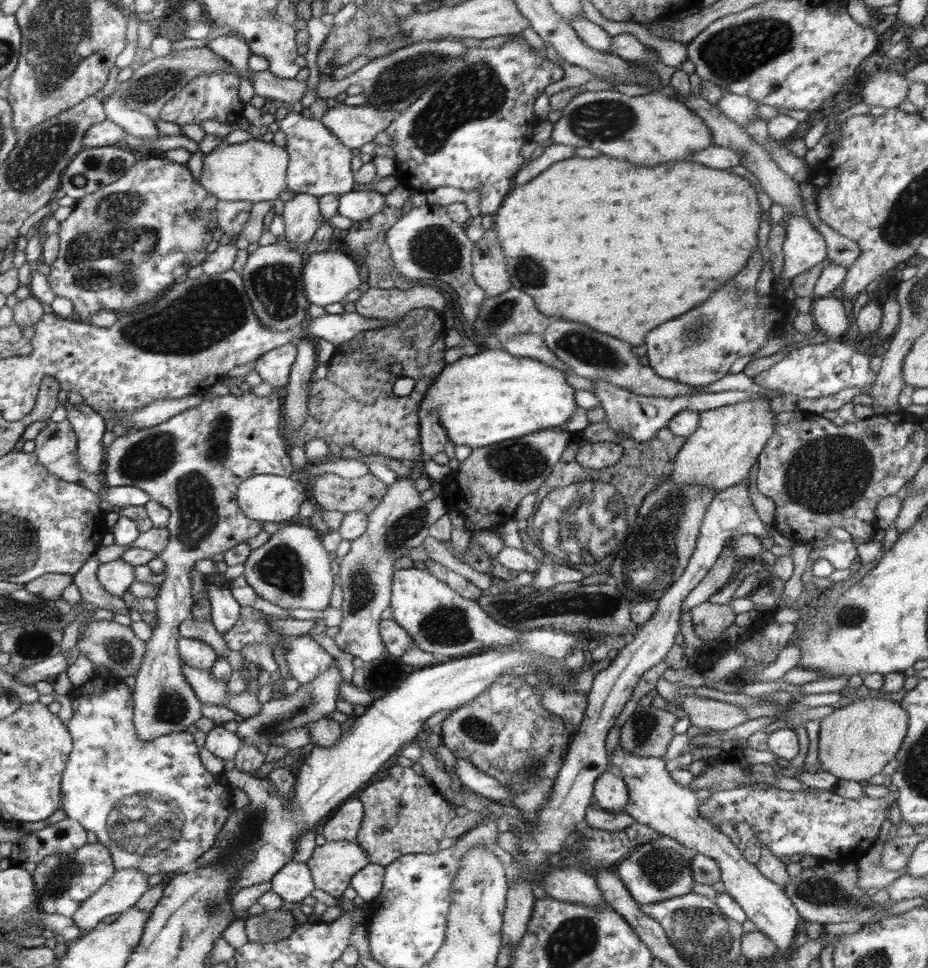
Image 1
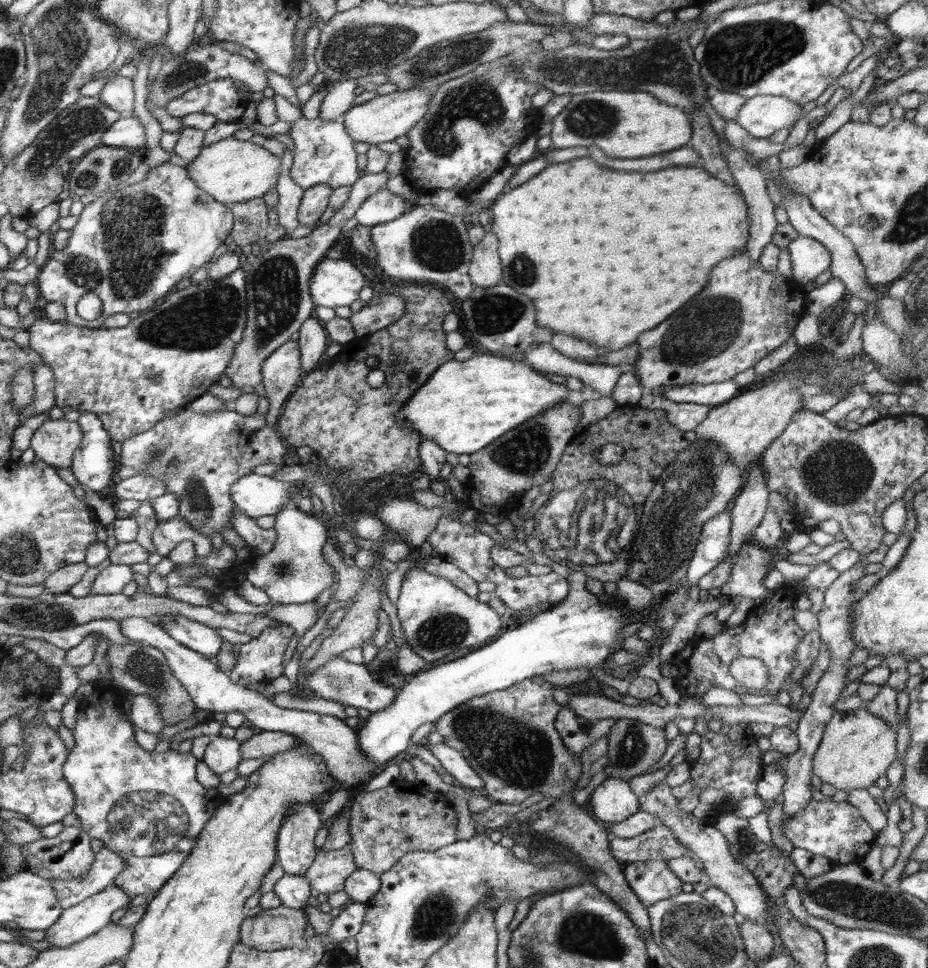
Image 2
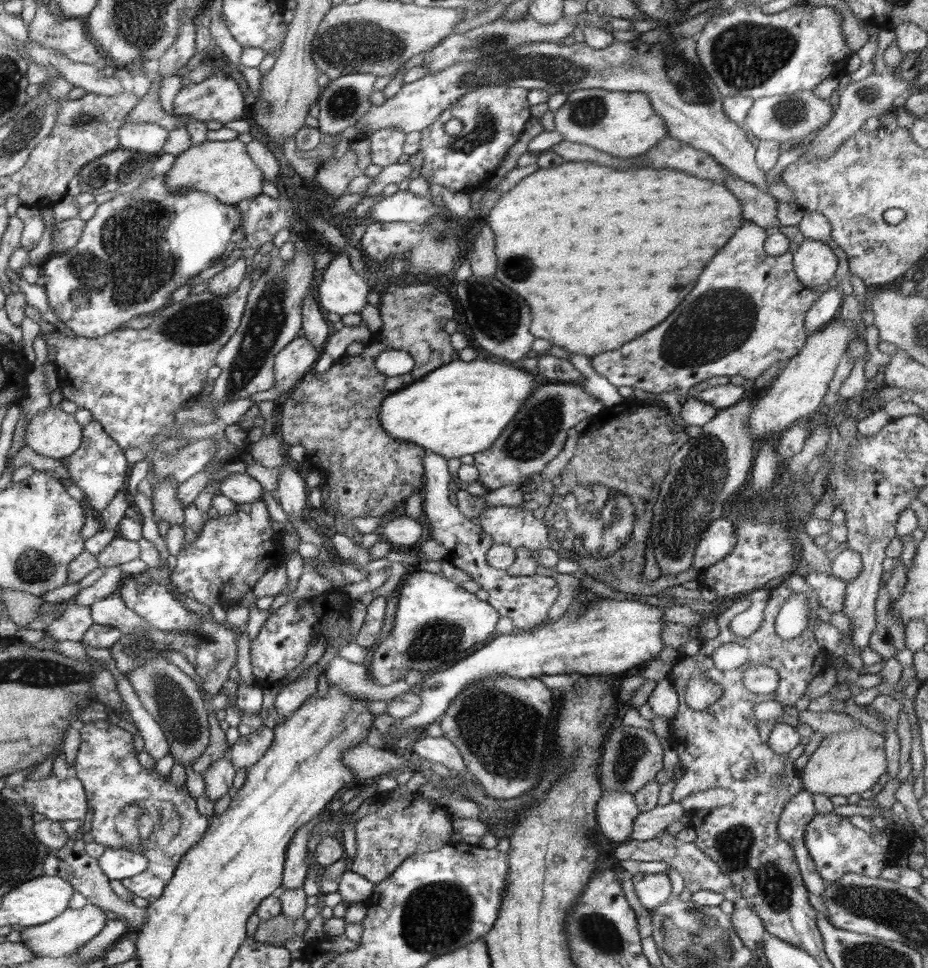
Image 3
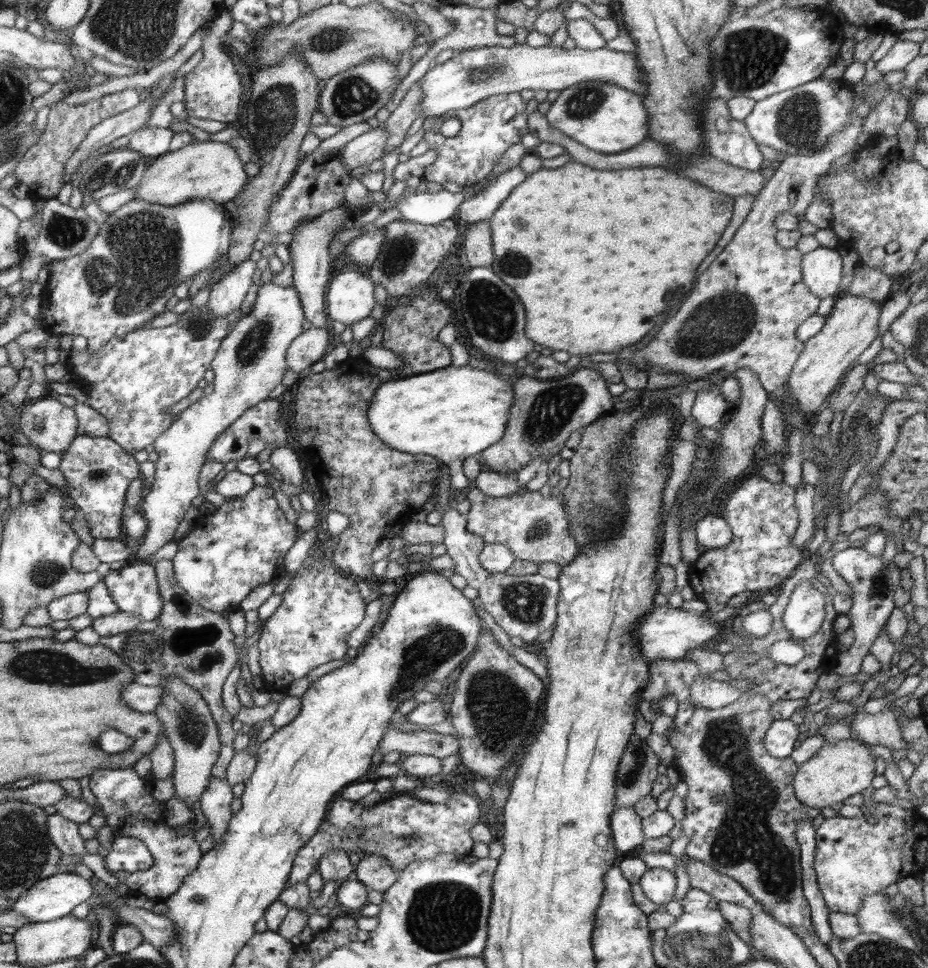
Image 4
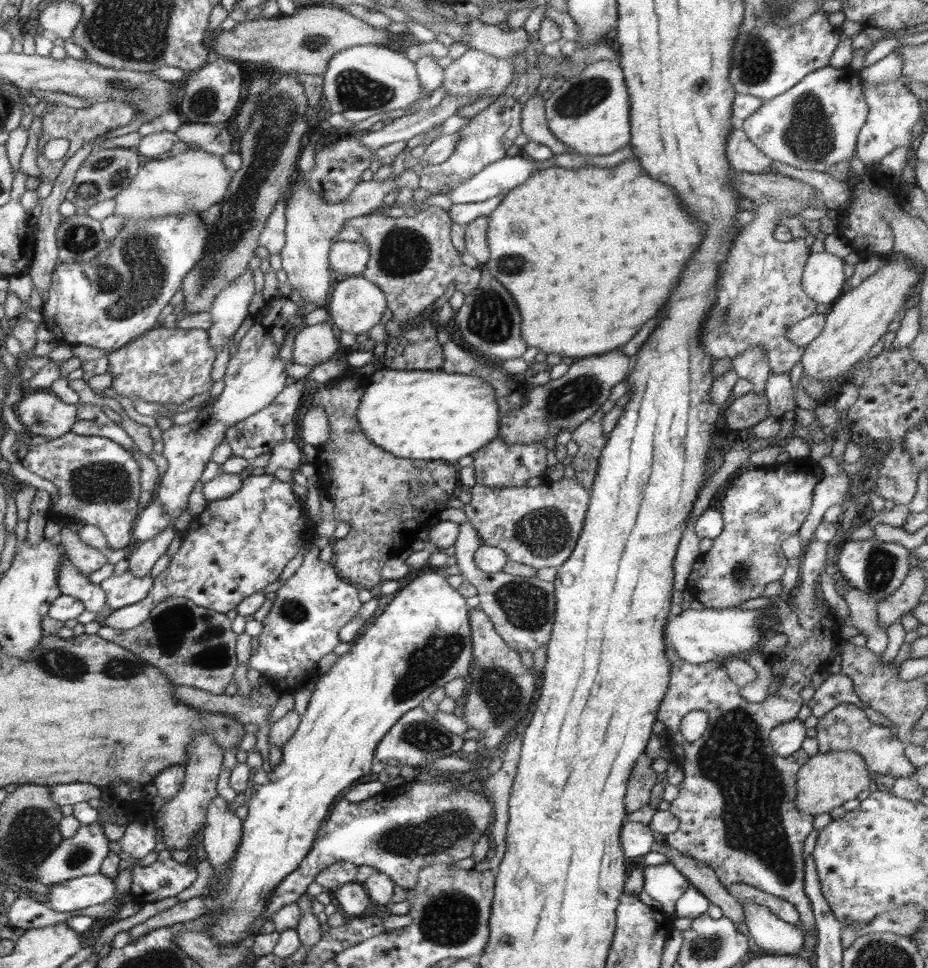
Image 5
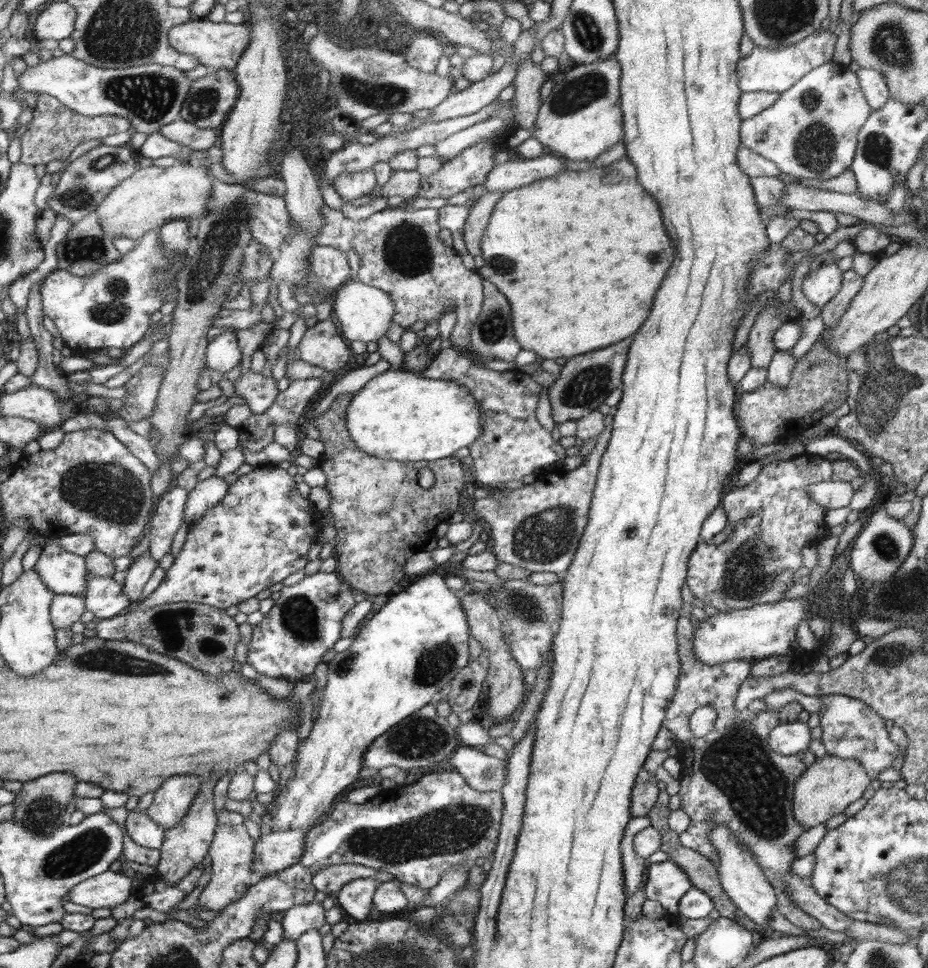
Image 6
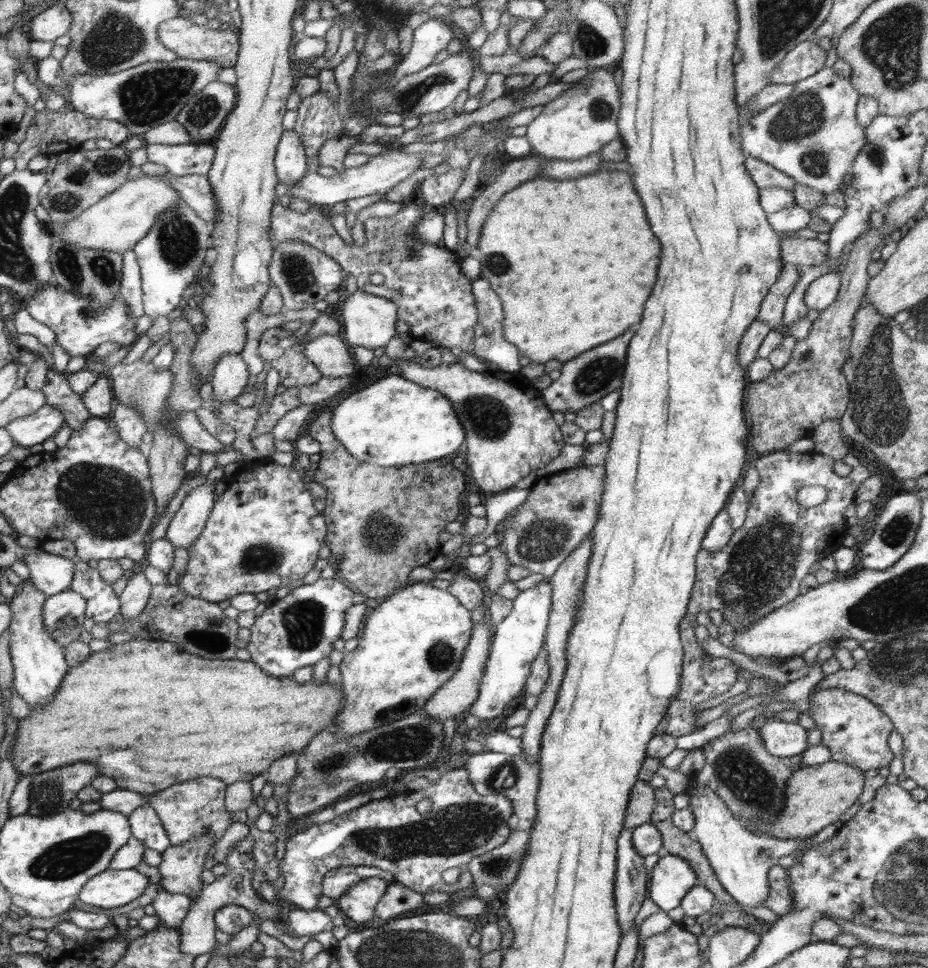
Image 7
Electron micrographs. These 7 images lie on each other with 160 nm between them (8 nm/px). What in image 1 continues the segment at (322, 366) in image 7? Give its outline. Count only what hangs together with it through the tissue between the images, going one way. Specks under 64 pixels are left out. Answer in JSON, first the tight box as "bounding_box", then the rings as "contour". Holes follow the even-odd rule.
{"bounding_box":[253,342,297,391],"contour":[[[296,342],[285,344],[263,355],[253,365],[262,381],[268,383],[276,391],[284,390],[288,385],[288,376],[297,355]]]}

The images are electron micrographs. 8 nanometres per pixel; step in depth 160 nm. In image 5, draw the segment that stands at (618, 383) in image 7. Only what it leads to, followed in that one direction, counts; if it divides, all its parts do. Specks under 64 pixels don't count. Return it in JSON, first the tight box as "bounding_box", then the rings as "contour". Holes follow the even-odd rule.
{"bounding_box":[499,350,629,444],"contour":[[[613,350],[601,355],[582,357],[558,380],[544,384],[525,384],[527,402],[499,418],[499,437],[508,444],[544,443],[545,438],[556,438],[564,429],[573,431],[600,410],[600,406],[609,399],[614,386],[627,378],[629,365],[629,357],[624,351]]]}

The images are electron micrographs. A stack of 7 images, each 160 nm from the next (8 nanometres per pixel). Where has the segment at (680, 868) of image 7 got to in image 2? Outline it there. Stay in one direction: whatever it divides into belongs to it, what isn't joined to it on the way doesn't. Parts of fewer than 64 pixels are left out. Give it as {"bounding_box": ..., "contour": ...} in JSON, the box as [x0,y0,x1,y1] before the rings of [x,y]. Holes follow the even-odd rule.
{"bounding_box":[624,860,684,906],"contour":[[[664,860],[631,863],[624,868],[624,876],[644,906],[652,906],[660,900],[680,894],[684,884],[668,869]]]}

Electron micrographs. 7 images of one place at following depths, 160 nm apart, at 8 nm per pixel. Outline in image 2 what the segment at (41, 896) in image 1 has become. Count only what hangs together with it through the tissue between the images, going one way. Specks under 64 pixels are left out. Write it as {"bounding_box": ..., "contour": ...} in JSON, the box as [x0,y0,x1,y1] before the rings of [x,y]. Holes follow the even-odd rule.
{"bounding_box":[50,847,127,910],"contour":[[[106,847],[94,854],[94,863],[88,873],[73,878],[50,878],[58,903],[63,910],[75,907],[88,897],[98,894],[115,884],[115,879],[127,868],[127,862]]]}

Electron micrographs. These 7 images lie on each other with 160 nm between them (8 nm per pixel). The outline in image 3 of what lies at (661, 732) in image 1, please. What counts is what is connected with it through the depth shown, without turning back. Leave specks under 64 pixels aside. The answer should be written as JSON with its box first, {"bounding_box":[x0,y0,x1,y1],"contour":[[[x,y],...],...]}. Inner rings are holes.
{"bounding_box":[599,724,663,793],"contour":[[[616,724],[610,735],[604,739],[599,772],[603,791],[625,791],[636,793],[644,785],[654,781],[658,772],[663,770],[663,748],[659,737],[650,729]]]}

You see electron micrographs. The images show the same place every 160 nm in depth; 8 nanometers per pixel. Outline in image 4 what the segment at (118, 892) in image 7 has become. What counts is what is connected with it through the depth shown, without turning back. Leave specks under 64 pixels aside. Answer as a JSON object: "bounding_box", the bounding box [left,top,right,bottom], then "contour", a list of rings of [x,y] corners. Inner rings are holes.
{"bounding_box":[12,873,96,923],"contour":[[[56,873],[27,888],[26,892],[14,899],[12,910],[25,916],[30,923],[50,922],[70,915],[72,909],[82,902],[91,904],[92,896],[96,896],[96,888],[94,888],[92,880],[74,873]]]}

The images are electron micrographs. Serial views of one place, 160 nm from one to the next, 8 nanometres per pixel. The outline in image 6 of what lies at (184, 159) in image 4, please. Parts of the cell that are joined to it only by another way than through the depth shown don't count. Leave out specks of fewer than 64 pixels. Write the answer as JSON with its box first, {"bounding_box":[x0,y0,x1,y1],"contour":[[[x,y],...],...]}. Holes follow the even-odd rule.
{"bounding_box":[95,162,214,240],"contour":[[[178,162],[163,169],[150,165],[139,167],[130,178],[123,180],[96,207],[95,213],[104,234],[108,237],[128,237],[142,240],[144,234],[160,228],[171,220],[189,219],[195,221],[207,210],[211,200],[211,186],[214,180],[208,167],[193,166]]]}

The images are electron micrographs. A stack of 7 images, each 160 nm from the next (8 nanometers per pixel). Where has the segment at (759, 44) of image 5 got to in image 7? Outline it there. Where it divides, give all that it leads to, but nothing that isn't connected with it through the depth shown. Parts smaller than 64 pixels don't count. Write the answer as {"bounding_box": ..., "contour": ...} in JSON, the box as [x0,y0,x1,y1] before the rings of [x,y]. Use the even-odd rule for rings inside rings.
{"bounding_box":[769,41,827,84],"contour":[[[814,41],[797,44],[769,74],[772,84],[796,84],[816,74],[826,60],[827,52]]]}

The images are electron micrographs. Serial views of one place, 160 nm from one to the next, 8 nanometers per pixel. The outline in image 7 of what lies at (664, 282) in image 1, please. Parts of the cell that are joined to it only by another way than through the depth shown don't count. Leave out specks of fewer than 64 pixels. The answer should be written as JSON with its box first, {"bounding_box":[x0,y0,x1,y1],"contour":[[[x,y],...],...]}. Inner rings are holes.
{"bounding_box":[476,170,660,364],"contour":[[[617,170],[598,171],[592,176],[584,176],[584,178],[570,180],[570,182],[558,182],[558,180],[550,180],[550,177],[538,176],[505,194],[490,211],[482,225],[480,240],[476,247],[482,253],[479,260],[482,265],[480,278],[486,278],[490,282],[492,290],[502,300],[504,338],[518,348],[521,356],[529,358],[530,363],[544,364],[550,360],[558,360],[564,364],[590,348],[596,348],[608,340],[614,340],[624,330],[628,330],[630,326],[640,322],[644,302],[648,300],[652,286],[656,282],[656,268],[658,268],[658,260],[660,260],[660,242],[656,240],[656,236],[652,234],[652,230],[648,226],[642,202],[638,198],[630,178],[630,174]]]}

